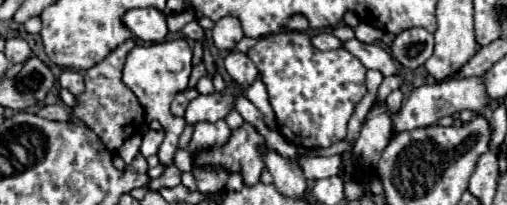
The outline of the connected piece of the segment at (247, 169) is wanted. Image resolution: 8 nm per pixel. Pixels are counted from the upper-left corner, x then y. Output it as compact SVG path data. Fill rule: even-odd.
M242 123L238 129L232 129L230 139L224 145L214 145L202 149L194 157L196 167L218 167L228 173L238 171L246 185L256 185L260 181L264 165L266 141L250 123Z

